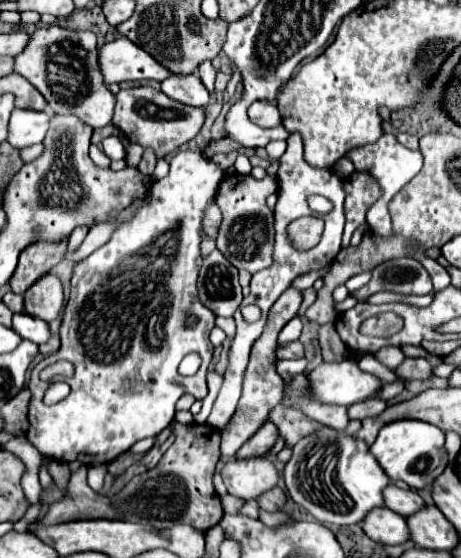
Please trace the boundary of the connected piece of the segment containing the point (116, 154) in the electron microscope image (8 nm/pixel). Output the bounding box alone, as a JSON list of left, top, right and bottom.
[100,138,126,160]

